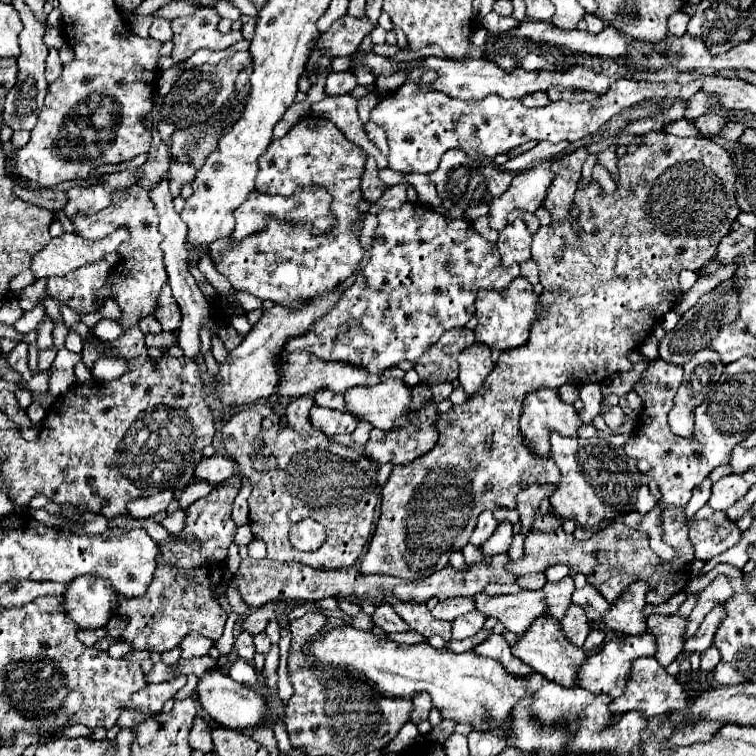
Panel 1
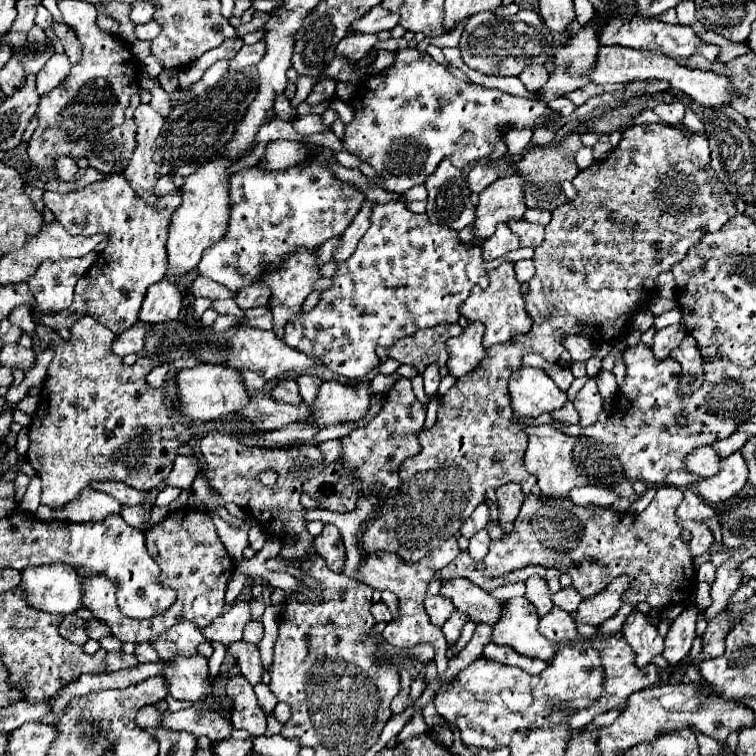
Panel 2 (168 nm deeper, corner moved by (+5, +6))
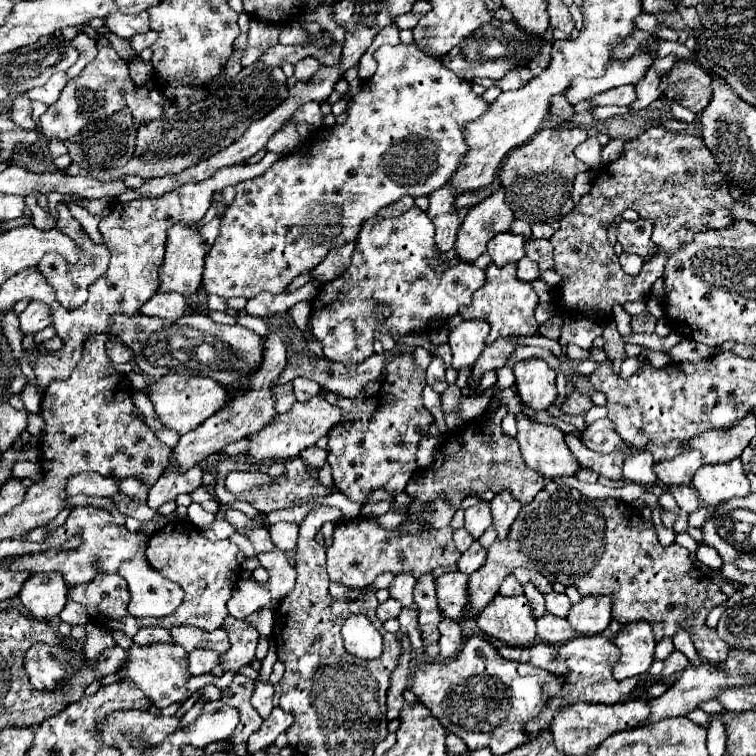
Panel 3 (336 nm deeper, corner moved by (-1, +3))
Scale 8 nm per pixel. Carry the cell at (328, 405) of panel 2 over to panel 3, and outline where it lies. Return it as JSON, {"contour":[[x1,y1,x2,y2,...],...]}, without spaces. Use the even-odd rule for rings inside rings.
{"contour":[[317,394,307,402,295,402,295,406,289,412,279,414,277,420,273,420,267,428,249,436,251,440,249,454,255,456,257,460,269,460,269,458,291,460,299,452,303,452,307,446,313,446,321,436,325,436,341,420,343,420,341,408,337,408,335,404,329,404,323,394]]}

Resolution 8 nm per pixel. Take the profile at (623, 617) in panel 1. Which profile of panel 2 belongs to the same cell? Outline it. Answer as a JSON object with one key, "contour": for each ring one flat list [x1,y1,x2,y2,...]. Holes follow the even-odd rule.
{"contour":[[617,577,613,579,607,589,597,593,595,597,583,599,579,609,575,611,575,621,577,623,587,623,587,625,601,625,605,619,613,617,617,609,621,607,621,595,629,587,629,577]]}

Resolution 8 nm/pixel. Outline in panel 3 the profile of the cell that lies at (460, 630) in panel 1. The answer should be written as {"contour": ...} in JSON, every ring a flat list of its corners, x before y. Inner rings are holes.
{"contour":[[445,618,445,620,439,624,439,632,441,632,441,638,439,638,441,658,451,658,451,656,455,656,455,654,459,652,459,648,461,648,461,642,463,642,461,626,459,626,455,620]]}

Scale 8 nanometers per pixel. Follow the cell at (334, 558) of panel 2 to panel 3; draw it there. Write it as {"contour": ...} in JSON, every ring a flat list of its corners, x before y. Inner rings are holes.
{"contour":[[355,518,351,522,339,522,333,532,333,542,327,548,327,574,331,582,339,582,347,588,365,588,375,582,379,574,391,572,397,574,413,574,419,580,425,572,431,572,439,566,455,566,461,552,453,544,453,530,445,526,441,530,425,528,415,536,399,534,399,530,383,530,375,520]]}

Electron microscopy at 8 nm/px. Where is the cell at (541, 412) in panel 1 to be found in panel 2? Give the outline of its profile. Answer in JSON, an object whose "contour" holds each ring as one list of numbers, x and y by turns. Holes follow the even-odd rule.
{"contour":[[521,367,509,381,511,409,525,417,537,417,545,411,561,409,567,395,541,369]]}

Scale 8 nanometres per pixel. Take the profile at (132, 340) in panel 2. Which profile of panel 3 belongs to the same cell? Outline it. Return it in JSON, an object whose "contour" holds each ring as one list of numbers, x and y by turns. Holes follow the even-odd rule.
{"contour":[[109,338,107,354,109,354,109,358,111,358,115,364,133,362,133,352,129,352,129,348,125,348,125,344,121,344,119,340,113,340,113,338]]}

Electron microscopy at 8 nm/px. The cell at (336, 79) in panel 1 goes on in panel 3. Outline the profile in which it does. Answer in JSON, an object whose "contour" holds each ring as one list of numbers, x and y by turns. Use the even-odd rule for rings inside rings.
{"contour":[[319,102,303,104,303,106,293,114,293,120,295,120,295,122,309,122,309,124,319,126,321,120,323,120,323,114,321,114,321,108,319,108]]}

